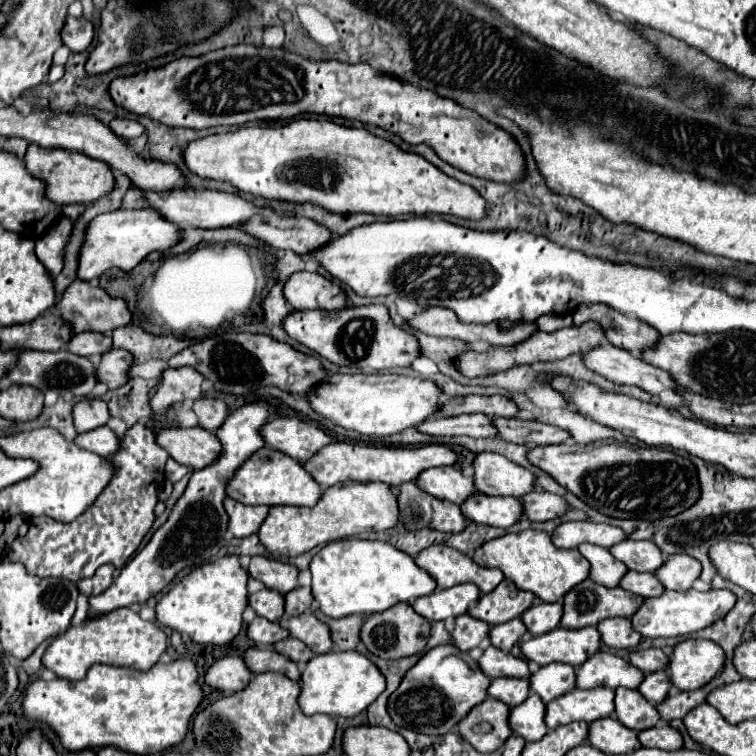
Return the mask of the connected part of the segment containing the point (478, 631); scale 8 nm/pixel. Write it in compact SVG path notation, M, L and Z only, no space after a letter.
M460 615L456 617L454 631L452 631L452 641L460 651L470 651L472 647L478 647L482 639L488 635L488 623L474 619L470 615Z

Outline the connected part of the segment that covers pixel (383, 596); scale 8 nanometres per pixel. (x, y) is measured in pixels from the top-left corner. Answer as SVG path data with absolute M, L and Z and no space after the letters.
M342 539L324 545L310 561L312 571L312 597L318 603L320 611L328 617L344 617L344 615L368 615L380 613L398 601L414 601L416 597L428 595L436 589L434 579L416 567L414 559L386 541L366 541L366 539Z

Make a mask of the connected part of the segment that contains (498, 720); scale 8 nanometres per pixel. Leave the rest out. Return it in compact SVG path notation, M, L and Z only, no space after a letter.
M484 699L458 723L458 733L476 751L490 753L508 739L512 733L508 727L508 705L498 699Z

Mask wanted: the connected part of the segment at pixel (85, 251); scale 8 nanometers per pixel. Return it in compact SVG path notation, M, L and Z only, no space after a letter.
M134 209L134 211L110 211L94 217L84 233L84 243L78 257L78 277L82 281L98 279L106 269L118 267L122 271L132 271L148 253L166 251L178 241L178 227L164 221L156 211Z

